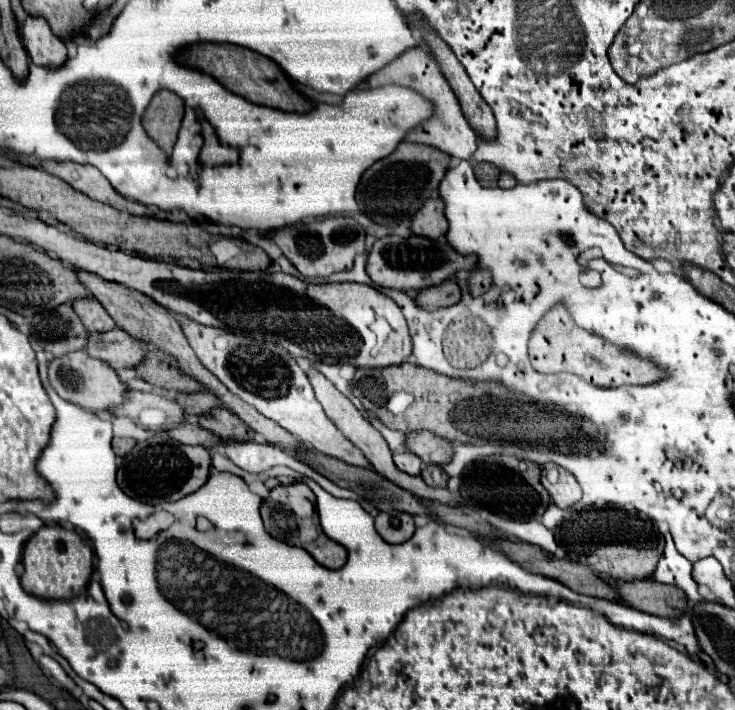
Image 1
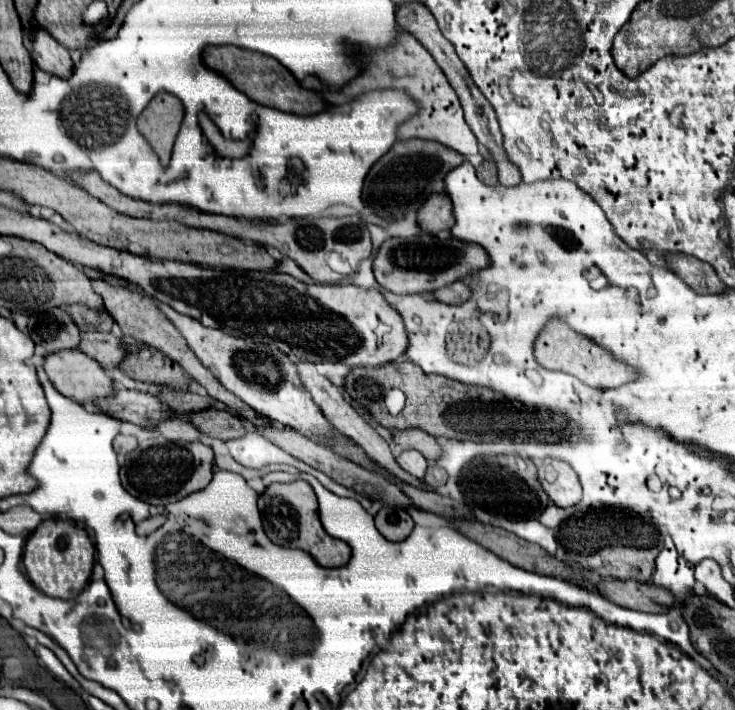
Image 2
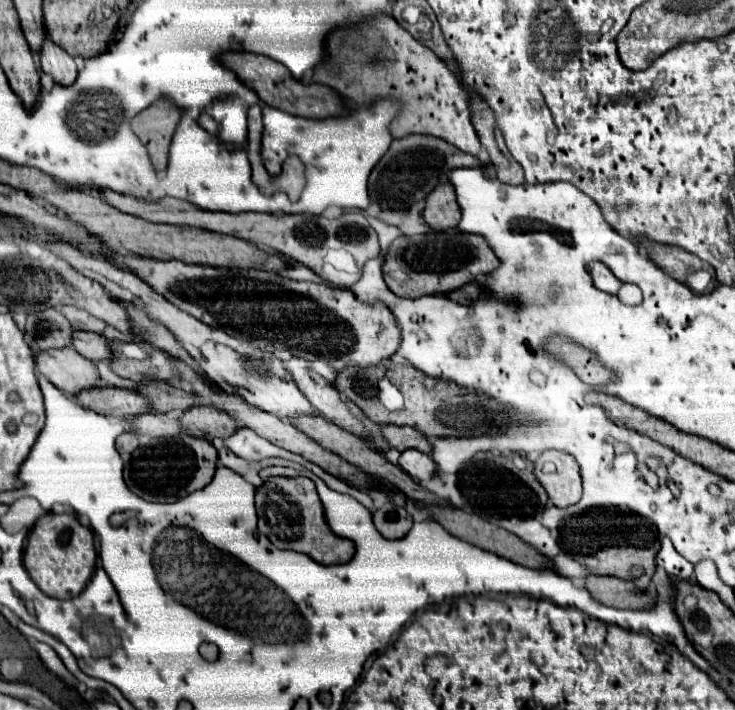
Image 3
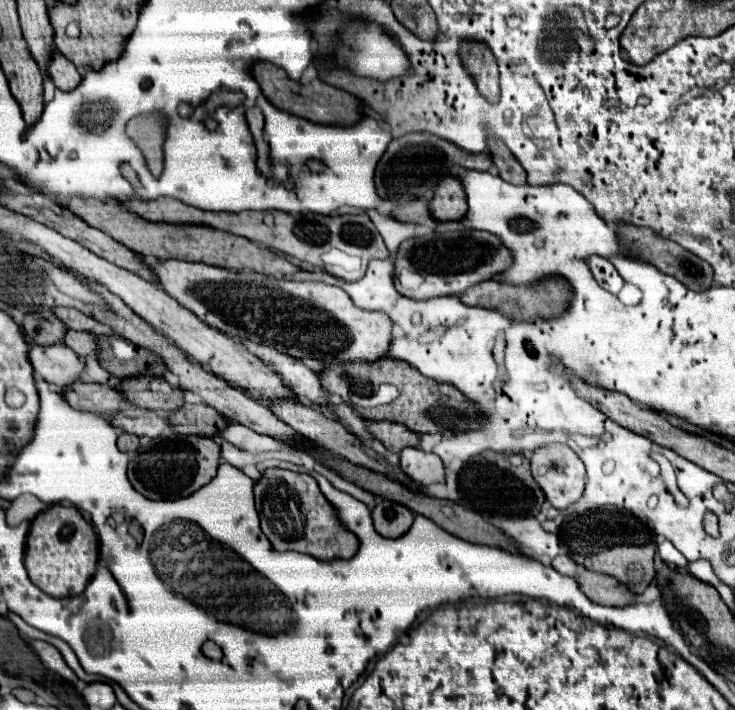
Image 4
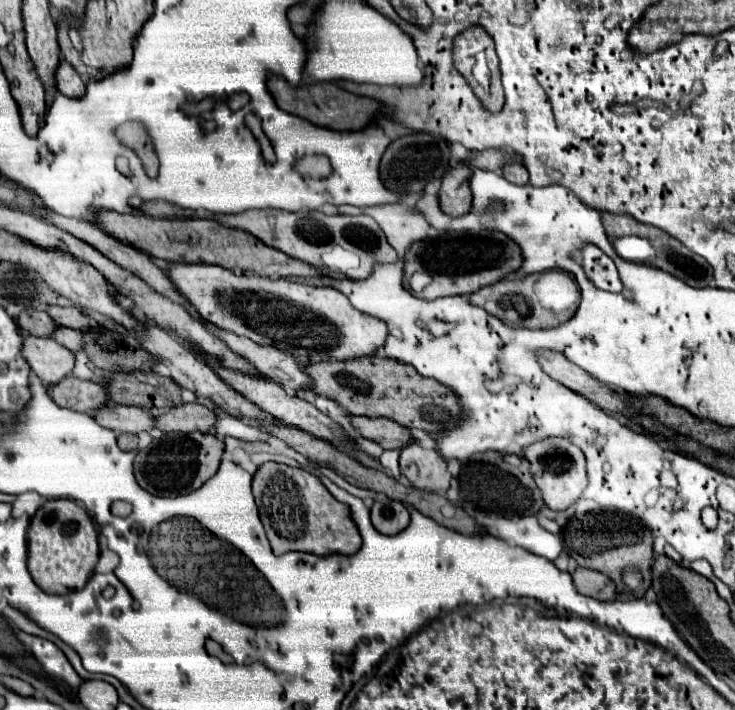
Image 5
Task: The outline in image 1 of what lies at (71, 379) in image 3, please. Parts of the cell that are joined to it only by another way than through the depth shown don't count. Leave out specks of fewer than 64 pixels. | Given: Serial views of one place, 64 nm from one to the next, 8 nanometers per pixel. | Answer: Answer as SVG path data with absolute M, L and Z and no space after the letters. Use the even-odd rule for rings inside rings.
M72 352L68 356L52 360L50 362L50 384L60 394L60 398L64 398L64 400L68 400L68 402L88 410L88 412L110 410L114 406L120 406L126 400L126 392L128 392L126 384L120 380L118 372L110 364L106 364L106 362L98 360L98 358L88 356L86 352ZM64 370L72 370L78 376L78 382L66 380L62 376Z

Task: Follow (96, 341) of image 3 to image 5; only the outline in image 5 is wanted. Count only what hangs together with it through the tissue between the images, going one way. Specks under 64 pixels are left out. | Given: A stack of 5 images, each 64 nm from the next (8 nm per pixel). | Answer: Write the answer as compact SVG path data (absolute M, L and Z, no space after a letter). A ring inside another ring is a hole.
M58 326L56 332L52 334L52 338L58 342L58 344L64 344L68 350L72 352L78 352L82 350L84 346L84 340L82 340L82 332L76 332L72 328L64 328L64 326Z

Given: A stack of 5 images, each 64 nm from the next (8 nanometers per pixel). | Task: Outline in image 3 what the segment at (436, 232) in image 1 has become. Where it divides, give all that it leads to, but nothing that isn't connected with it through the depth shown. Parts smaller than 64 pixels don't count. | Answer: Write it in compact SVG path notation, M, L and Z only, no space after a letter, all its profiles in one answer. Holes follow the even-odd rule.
M440 184L440 188L434 188L434 192L426 198L422 216L426 224L436 232L456 228L460 220L460 208L456 204L454 188L450 184Z

